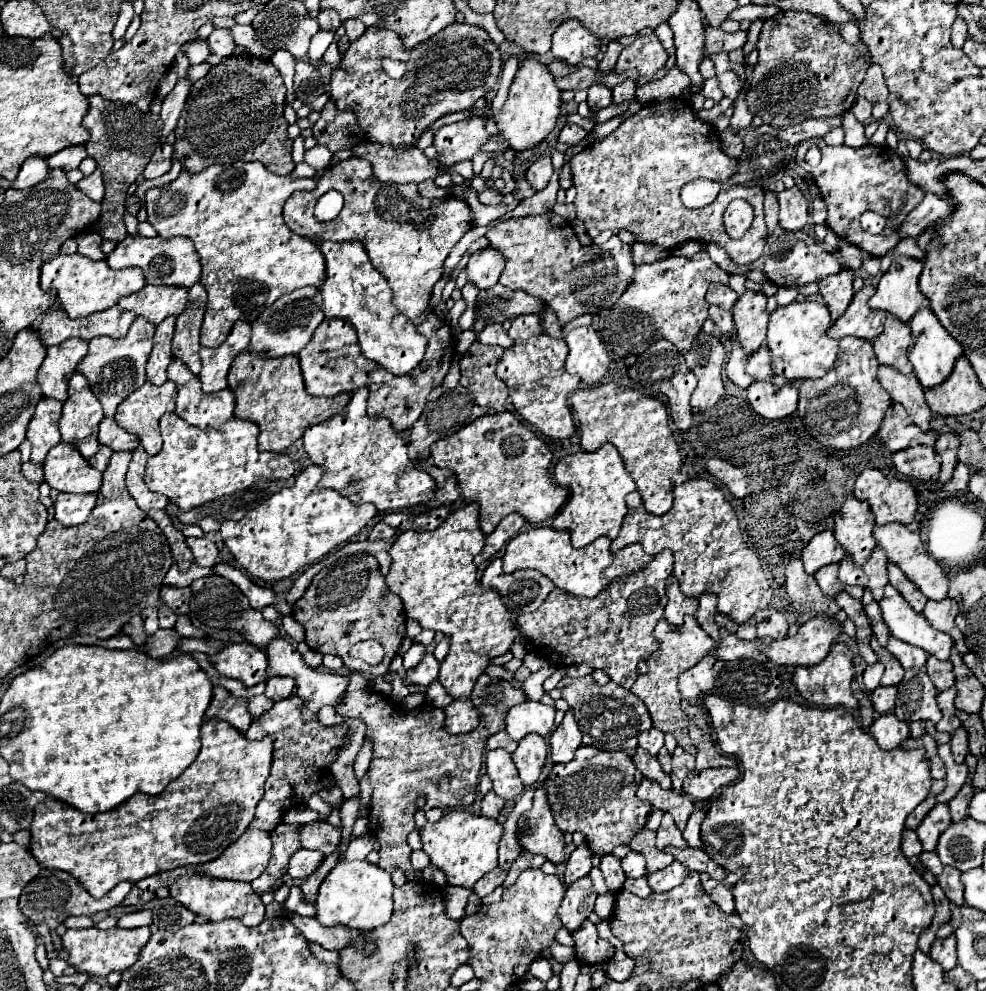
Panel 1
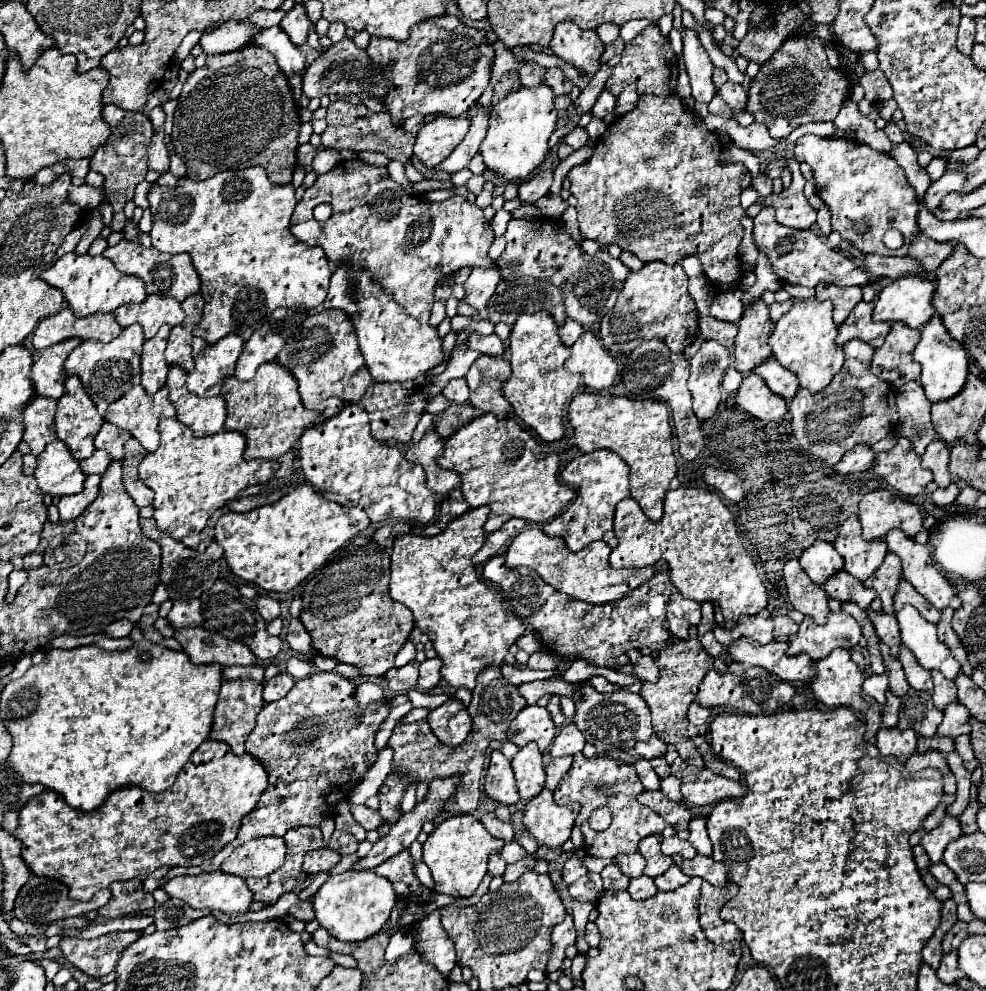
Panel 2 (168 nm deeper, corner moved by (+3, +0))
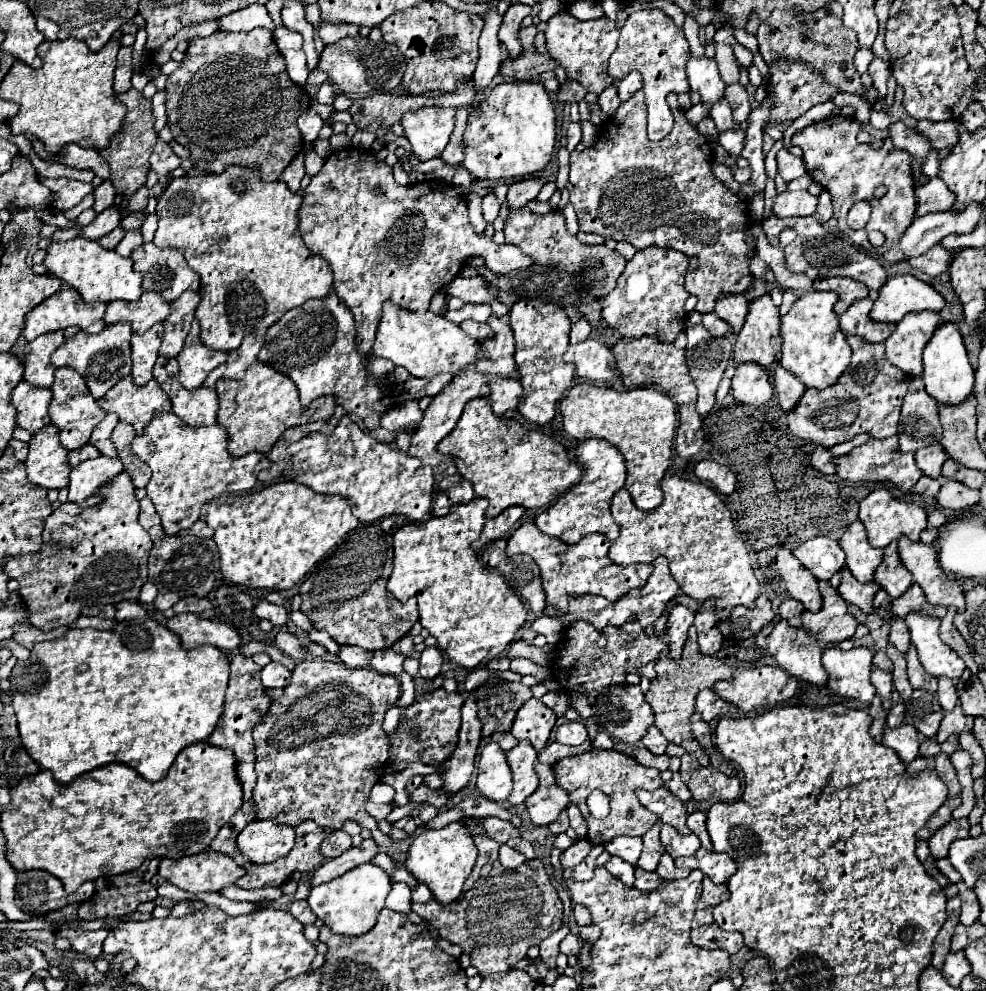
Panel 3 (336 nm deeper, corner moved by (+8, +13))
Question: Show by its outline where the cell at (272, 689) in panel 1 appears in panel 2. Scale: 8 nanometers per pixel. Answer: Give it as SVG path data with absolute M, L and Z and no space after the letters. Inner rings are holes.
M279 673L279 675L275 675L273 679L269 679L267 683L265 683L265 689L263 689L263 699L267 701L267 703L273 703L273 701L279 701L281 697L285 697L289 691L291 691L291 687L295 685L295 679L289 675L289 673Z

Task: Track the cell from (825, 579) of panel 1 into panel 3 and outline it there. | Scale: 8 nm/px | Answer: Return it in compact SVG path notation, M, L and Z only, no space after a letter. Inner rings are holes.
M842 568L840 570L840 586L838 586L838 592L840 596L858 606L862 612L874 612L874 606L872 606L872 600L874 600L874 594L880 590L880 586L876 582L858 582L856 578L852 578L850 570L848 568Z

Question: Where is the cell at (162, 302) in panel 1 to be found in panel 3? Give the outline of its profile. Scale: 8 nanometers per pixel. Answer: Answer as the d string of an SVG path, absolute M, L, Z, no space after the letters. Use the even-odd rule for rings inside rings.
M144 292L136 302L114 300L108 304L104 320L108 324L114 322L130 322L136 334L146 332L156 322L166 320L170 314L170 304L156 292Z

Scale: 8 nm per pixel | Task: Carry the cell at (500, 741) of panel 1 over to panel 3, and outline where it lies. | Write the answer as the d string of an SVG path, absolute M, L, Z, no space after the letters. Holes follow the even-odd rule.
M494 732L490 738L492 738L494 742L498 742L504 752L508 752L510 748L514 748L514 746L518 744L518 740L516 740L510 732Z

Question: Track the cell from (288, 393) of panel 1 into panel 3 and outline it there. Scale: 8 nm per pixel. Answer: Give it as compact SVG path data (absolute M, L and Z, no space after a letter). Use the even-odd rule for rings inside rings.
M252 362L242 380L220 380L216 382L216 392L220 400L218 424L228 432L228 450L234 456L244 456L248 452L268 454L274 442L290 426L300 424L304 406L300 404L294 382L264 362Z

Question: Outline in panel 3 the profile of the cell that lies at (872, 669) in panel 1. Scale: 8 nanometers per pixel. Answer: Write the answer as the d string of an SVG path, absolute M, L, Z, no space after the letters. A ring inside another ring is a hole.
M874 668L872 670L872 684L878 692L878 696L886 702L890 702L890 696L892 696L892 674L890 672L884 672L884 670L878 670Z

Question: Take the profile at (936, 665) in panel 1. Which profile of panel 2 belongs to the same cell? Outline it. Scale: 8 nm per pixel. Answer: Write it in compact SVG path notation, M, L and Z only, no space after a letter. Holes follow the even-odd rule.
M933 671L933 701L935 701L935 707L945 711L945 707L953 701L957 701L957 687L953 681L945 679L939 671Z

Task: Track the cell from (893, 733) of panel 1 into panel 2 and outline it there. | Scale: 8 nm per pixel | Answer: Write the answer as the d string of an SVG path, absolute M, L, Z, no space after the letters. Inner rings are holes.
M881 729L877 733L877 747L881 755L891 755L899 763L905 763L917 751L917 733L911 729Z

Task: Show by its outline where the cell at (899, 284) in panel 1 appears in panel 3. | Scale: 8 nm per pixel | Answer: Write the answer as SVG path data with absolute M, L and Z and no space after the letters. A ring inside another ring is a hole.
M902 274L888 278L880 288L870 316L876 322L898 322L906 312L936 312L942 308L944 298L930 284L914 278L912 274Z

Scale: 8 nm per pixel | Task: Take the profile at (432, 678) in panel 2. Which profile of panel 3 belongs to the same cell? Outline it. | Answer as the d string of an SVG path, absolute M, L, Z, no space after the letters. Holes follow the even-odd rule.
M424 648L420 654L420 670L418 674L426 680L432 680L440 674L442 668L442 654L438 648Z

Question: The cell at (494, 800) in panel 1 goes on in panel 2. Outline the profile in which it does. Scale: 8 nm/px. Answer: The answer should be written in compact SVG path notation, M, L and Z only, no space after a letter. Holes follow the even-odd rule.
M485 813L481 817L481 823L485 825L485 829L495 837L495 839L501 839L505 843L511 843L515 839L515 829L511 823L503 823L497 819L495 813Z

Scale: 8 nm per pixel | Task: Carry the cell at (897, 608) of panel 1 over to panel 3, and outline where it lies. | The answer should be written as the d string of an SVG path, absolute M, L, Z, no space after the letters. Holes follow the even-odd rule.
M916 612L908 614L904 620L908 624L910 640L918 650L918 658L924 670L932 676L948 676L954 680L960 678L964 670L964 660L940 640L938 636L940 620L936 616Z

